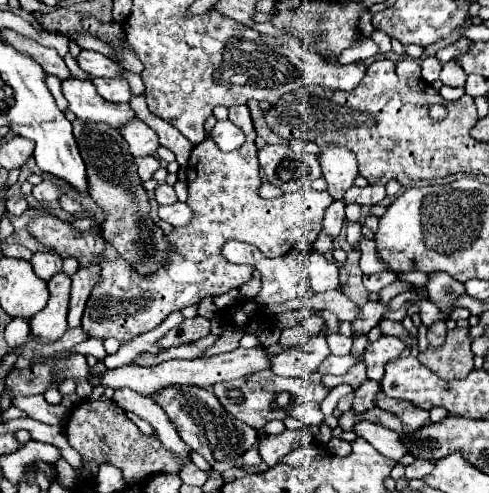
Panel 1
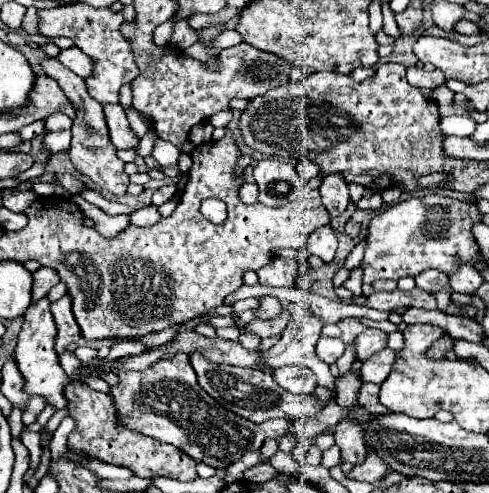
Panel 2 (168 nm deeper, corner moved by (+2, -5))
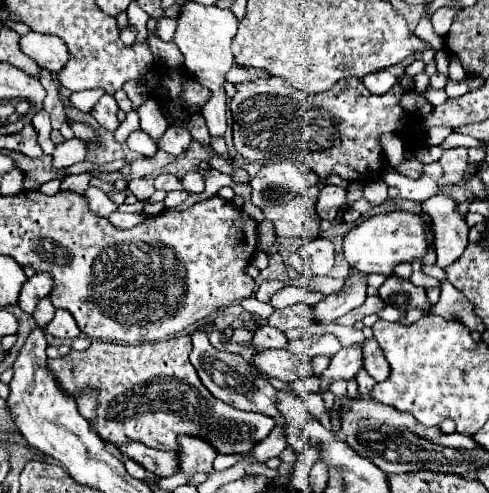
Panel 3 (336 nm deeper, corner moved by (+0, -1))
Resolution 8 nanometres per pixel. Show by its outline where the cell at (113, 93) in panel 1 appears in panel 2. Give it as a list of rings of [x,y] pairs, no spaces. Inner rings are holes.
[[[71,3],[71,5],[53,7],[53,9],[39,9],[37,19],[39,19],[41,35],[69,37],[93,61],[93,73],[85,79],[85,87],[89,95],[103,105],[119,103],[119,89],[125,83],[131,83],[139,75],[129,41],[119,31],[123,23],[123,15],[111,9],[93,9],[85,3]]]

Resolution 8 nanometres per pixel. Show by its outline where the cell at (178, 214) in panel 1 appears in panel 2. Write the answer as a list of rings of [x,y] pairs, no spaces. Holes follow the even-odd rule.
[[[155,205],[139,209],[139,211],[135,211],[135,213],[129,215],[129,223],[135,225],[135,227],[149,227],[149,225],[155,225],[159,219],[161,219],[161,215],[157,213]]]

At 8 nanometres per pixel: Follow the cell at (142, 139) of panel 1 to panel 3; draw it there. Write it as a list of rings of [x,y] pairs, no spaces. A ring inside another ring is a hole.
[[[103,95],[97,101],[97,105],[93,107],[93,111],[91,111],[91,115],[97,119],[97,123],[103,125],[111,133],[115,133],[117,127],[121,125],[117,113],[119,113],[119,107],[117,107],[117,103],[115,103],[115,99],[111,95]]]

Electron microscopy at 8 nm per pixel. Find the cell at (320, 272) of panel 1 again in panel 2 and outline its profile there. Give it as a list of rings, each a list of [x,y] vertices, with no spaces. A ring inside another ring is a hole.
[[[283,311],[283,315],[279,315],[277,319],[271,319],[271,321],[253,319],[251,323],[245,325],[245,329],[257,333],[259,337],[275,337],[275,335],[279,335],[285,329],[287,323],[289,323],[289,311]]]

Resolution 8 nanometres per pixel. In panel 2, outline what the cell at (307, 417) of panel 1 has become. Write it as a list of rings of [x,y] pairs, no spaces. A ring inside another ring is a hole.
[[[185,353],[161,359],[143,371],[123,371],[113,367],[113,373],[119,377],[119,383],[109,387],[115,403],[117,425],[175,445],[191,459],[203,461],[219,471],[239,461],[245,453],[257,451],[265,439],[283,437],[291,423],[289,419],[251,423],[233,415],[199,387],[189,355]]]

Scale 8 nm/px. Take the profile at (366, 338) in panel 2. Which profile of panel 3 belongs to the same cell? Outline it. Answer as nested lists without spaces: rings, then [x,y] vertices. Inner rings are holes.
[[[349,345],[341,347],[339,353],[331,359],[327,371],[323,371],[323,389],[329,389],[329,385],[337,379],[351,379],[357,375],[357,371],[363,367],[363,351],[361,345]]]

